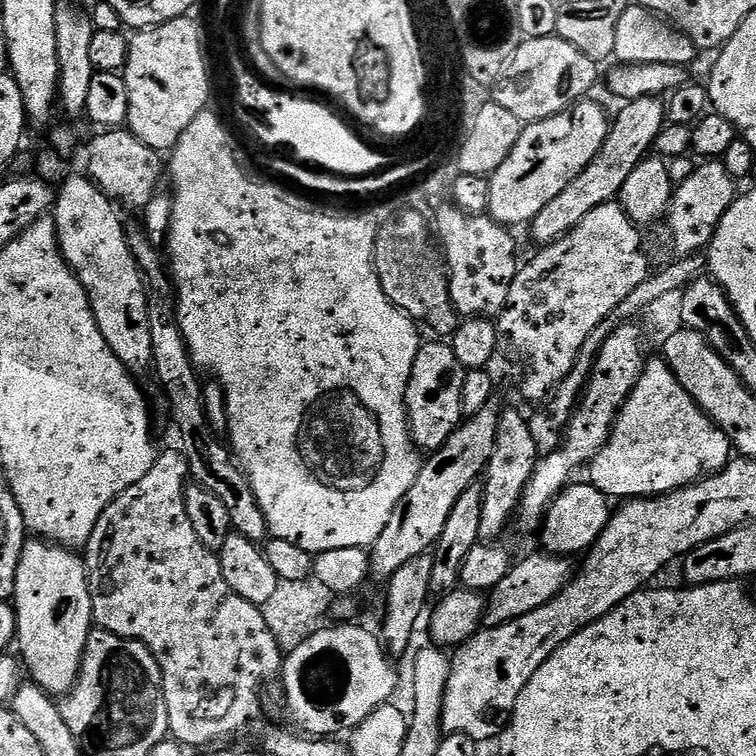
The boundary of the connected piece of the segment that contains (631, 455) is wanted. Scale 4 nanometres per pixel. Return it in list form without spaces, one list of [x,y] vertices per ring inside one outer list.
[[[663,358],[649,359],[644,365],[644,373],[638,378],[628,401],[620,407],[620,413],[612,424],[612,432],[608,441],[598,450],[592,463],[587,465],[587,483],[594,485],[604,496],[615,498],[643,498],[645,496],[662,496],[694,484],[701,477],[721,472],[733,459],[732,443],[726,438],[722,429],[696,405],[692,397],[678,382],[672,373],[672,367]]]

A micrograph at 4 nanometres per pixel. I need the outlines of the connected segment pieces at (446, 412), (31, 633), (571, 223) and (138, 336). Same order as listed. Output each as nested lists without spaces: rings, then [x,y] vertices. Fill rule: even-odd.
[[[433,339],[433,344],[421,343],[418,354],[412,359],[410,378],[406,386],[404,405],[408,411],[408,432],[424,454],[436,452],[444,445],[446,438],[462,422],[462,382],[466,369],[458,362],[451,343]]]
[[[32,538],[27,541],[20,555],[20,561],[18,562],[18,574],[16,575],[16,591],[14,593],[14,607],[16,610],[16,640],[18,645],[20,644],[20,652],[18,651],[19,659],[22,661],[23,667],[30,675],[31,683],[37,684],[42,691],[48,693],[53,698],[63,698],[71,692],[72,688],[76,684],[76,679],[80,673],[80,663],[84,657],[84,651],[86,650],[86,642],[88,636],[94,630],[94,621],[92,618],[92,603],[90,602],[90,586],[88,585],[88,569],[85,561],[80,560],[75,551],[70,548],[65,548],[55,542],[45,542],[40,538]]]
[[[643,96],[637,100],[629,100],[619,105],[620,113],[609,123],[606,142],[602,142],[602,150],[594,154],[594,162],[562,190],[547,206],[542,206],[538,214],[530,222],[532,236],[537,245],[552,244],[565,236],[590,210],[598,210],[598,206],[613,203],[619,197],[622,186],[626,186],[626,178],[634,174],[636,167],[653,151],[656,139],[666,123],[666,104],[655,96]]]
[[[69,175],[60,185],[61,188],[58,188],[54,196],[56,241],[60,244],[60,253],[86,290],[92,313],[98,322],[98,330],[102,330],[102,338],[106,338],[110,350],[126,365],[147,365],[152,355],[148,341],[148,288],[142,283],[138,262],[132,260],[126,224],[116,214],[117,205],[87,175]]]

